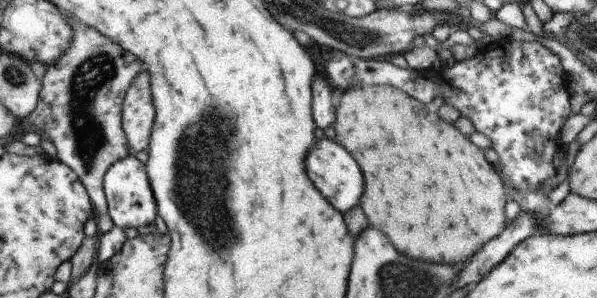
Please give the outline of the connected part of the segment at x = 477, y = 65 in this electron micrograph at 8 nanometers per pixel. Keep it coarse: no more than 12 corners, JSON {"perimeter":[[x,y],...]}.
{"perimeter":[[500,39],[424,72],[330,51],[337,89],[436,94],[521,191],[553,177],[570,113],[541,41]]}

